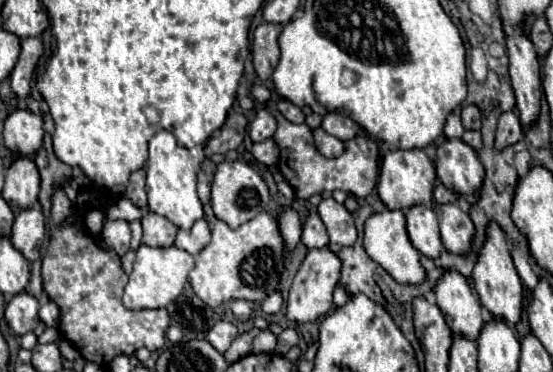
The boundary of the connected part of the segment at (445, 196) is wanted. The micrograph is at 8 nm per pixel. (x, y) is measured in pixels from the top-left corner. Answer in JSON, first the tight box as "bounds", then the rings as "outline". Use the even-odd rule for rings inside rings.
{"bounds":[434,181,458,203],"outline":[[[438,181],[436,187],[434,187],[434,201],[438,201],[438,203],[454,203],[454,201],[458,201],[458,193],[450,191],[448,187],[444,187]]]}

